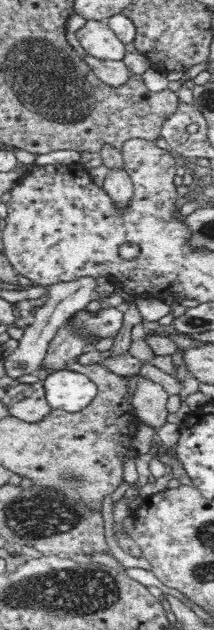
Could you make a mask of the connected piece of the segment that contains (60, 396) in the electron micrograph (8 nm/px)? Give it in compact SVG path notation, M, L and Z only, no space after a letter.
M65 367L49 374L42 387L53 411L75 413L85 410L98 395L98 386L87 375Z

